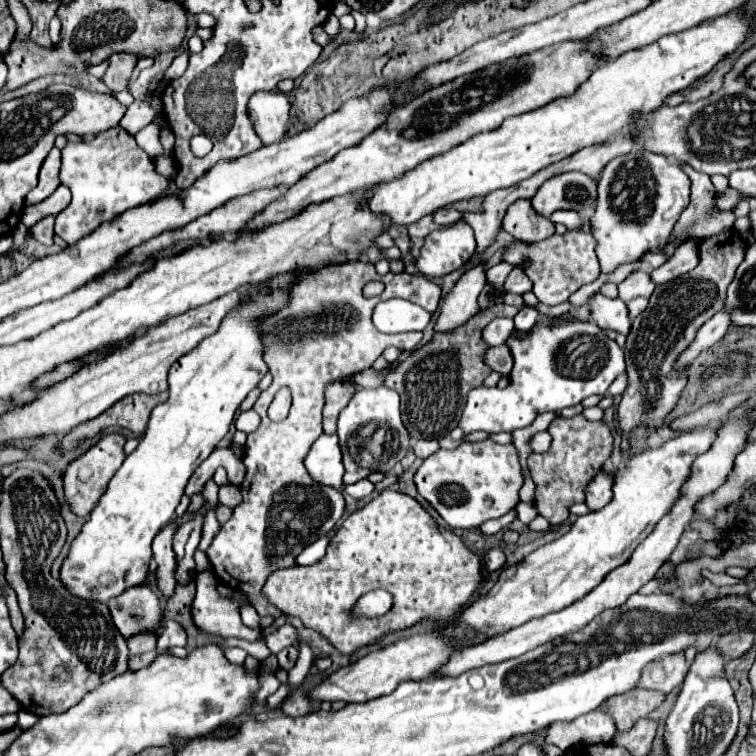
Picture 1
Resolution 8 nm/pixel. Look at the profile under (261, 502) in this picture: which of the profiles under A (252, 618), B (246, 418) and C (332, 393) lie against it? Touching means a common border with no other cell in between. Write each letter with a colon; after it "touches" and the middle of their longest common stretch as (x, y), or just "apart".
A: touches (256, 610)
B: touches (257, 426)
C: touches (324, 401)

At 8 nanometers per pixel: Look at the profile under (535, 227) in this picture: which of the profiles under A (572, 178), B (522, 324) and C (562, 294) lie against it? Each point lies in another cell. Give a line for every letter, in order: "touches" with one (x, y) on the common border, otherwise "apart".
A: touches (537, 211)
B: apart
C: touches (536, 241)

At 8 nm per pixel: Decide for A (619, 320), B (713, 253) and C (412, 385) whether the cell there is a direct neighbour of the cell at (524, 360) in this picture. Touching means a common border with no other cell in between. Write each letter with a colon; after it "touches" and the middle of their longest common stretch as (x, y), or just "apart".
A: touches (598, 325)
B: touches (625, 360)
C: touches (465, 403)

